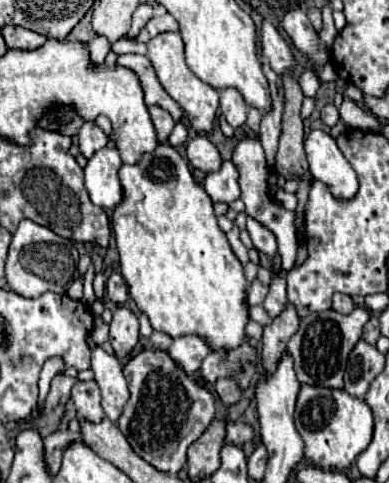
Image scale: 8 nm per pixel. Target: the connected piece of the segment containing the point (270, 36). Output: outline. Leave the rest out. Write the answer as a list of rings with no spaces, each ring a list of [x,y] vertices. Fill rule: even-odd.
[[[268,20],[262,22],[260,30],[260,42],[262,42],[262,54],[270,60],[270,66],[276,74],[282,74],[282,70],[294,66],[294,56],[286,44],[286,40],[280,36],[276,26]]]

